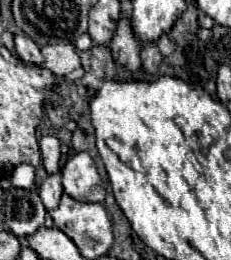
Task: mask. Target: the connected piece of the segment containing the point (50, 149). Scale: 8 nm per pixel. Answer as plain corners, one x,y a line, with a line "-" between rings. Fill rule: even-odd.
45,135
39,141
41,145
41,157
47,173
57,173
59,171
59,139
53,135

